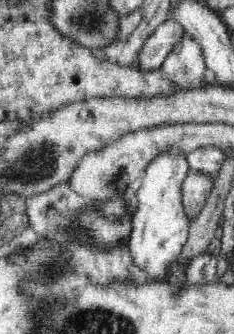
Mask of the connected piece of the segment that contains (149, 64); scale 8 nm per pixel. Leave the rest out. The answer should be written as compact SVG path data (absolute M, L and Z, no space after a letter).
M169 18L163 22L146 40L137 54L137 70L157 70L160 68L166 55L170 52L174 42L181 39L182 34L187 32L185 28Z

